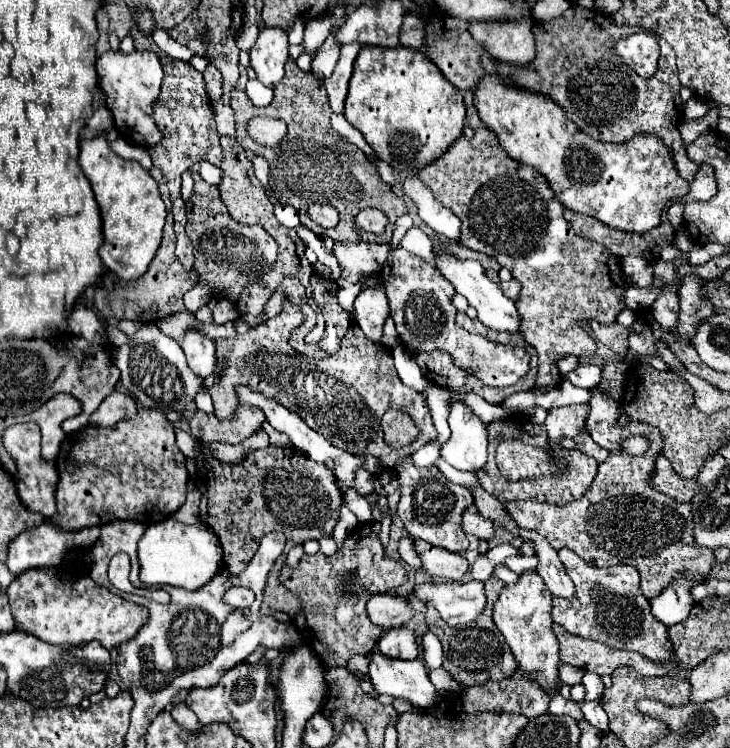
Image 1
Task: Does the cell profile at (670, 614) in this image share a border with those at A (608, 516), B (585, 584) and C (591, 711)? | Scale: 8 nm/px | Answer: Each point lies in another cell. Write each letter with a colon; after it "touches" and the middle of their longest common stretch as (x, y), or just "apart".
A: touches (672, 581)
B: touches (655, 617)
C: apart

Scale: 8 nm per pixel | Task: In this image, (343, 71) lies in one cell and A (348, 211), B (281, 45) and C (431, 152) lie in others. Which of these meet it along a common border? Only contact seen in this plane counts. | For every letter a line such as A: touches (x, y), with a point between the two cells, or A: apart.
A: touches (328, 96)
B: apart
C: touches (350, 78)

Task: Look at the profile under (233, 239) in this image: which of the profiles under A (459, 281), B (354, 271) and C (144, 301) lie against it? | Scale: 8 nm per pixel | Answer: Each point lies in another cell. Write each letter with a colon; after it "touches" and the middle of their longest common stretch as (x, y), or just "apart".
A: apart
B: apart
C: touches (196, 273)

